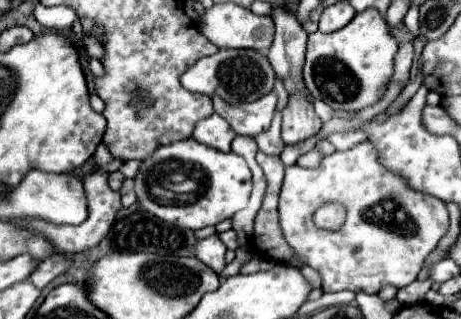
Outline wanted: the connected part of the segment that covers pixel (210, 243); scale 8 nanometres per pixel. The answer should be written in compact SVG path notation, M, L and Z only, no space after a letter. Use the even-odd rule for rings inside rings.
M217 234L197 242L197 258L199 258L201 262L205 262L205 264L207 264L215 274L219 274L219 276L221 276L223 268L227 266L227 262L225 262L225 250L227 250L227 248L225 248L225 244L217 238Z

